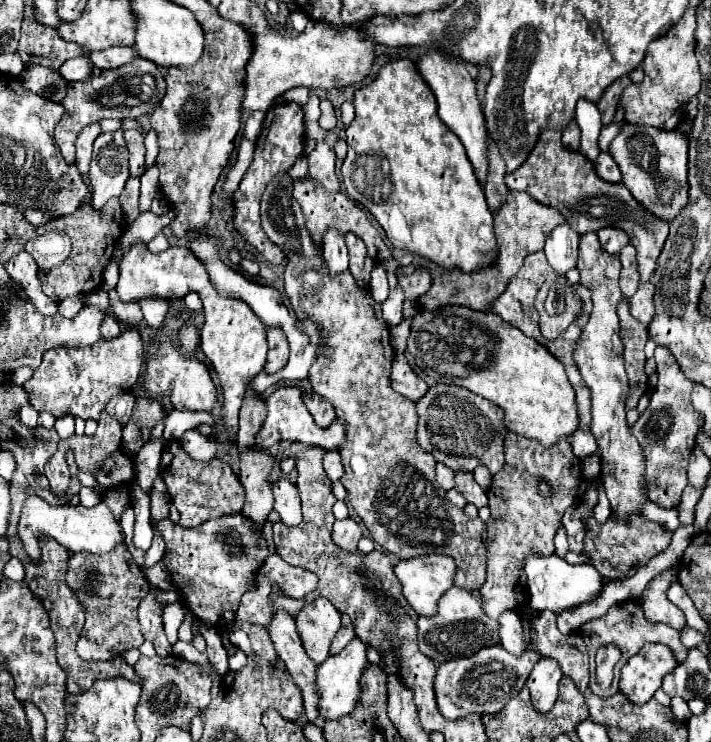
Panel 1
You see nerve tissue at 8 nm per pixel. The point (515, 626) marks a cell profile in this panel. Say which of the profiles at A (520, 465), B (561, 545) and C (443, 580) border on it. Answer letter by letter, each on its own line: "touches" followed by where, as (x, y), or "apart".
A: touches (505, 610)
B: apart
C: apart

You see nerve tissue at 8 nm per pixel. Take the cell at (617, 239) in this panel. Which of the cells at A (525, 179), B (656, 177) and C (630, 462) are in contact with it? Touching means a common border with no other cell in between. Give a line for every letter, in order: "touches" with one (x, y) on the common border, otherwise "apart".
A: touches (618, 228)
B: apart
C: touches (602, 247)

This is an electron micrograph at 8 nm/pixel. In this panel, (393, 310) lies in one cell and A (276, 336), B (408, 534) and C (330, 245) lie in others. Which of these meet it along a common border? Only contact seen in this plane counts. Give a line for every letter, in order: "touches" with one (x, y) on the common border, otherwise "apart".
A: apart
B: touches (385, 322)
C: apart

